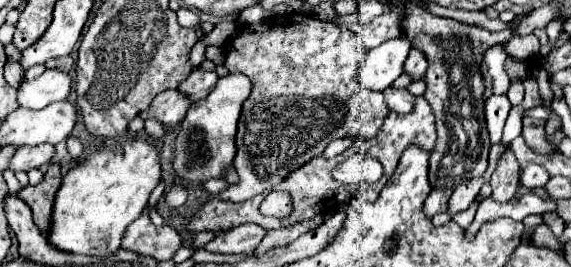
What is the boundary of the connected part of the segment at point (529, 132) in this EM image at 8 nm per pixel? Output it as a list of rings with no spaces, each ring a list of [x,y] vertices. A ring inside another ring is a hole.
[[[525,116],[523,118],[523,134],[521,136],[525,138],[525,142],[527,142],[527,146],[531,150],[535,150],[539,154],[551,154],[553,146],[547,142],[547,134],[545,134],[543,126],[537,120]]]

